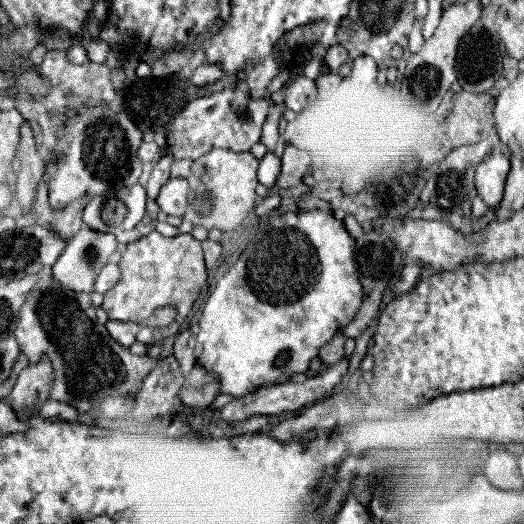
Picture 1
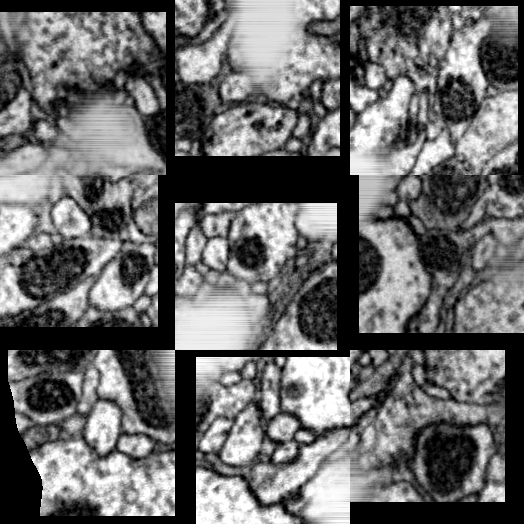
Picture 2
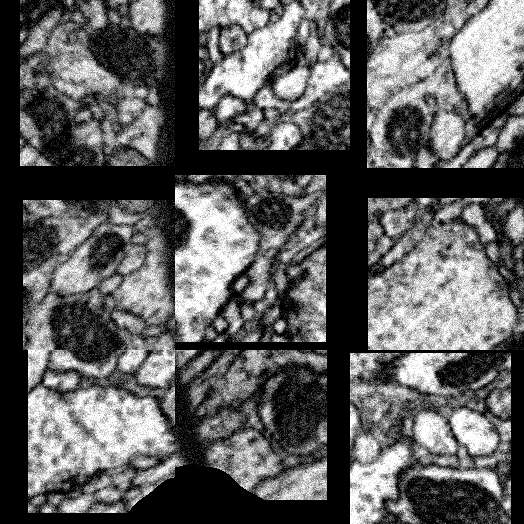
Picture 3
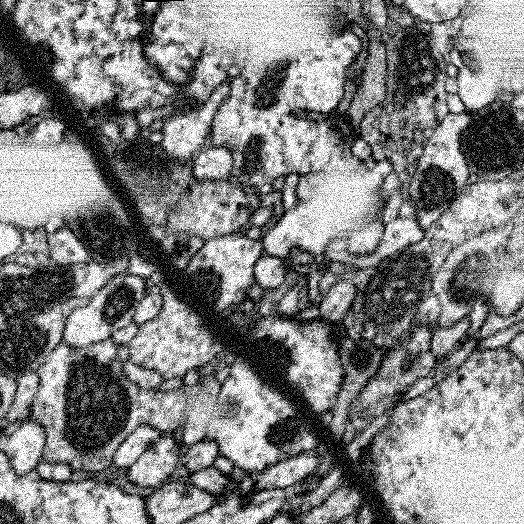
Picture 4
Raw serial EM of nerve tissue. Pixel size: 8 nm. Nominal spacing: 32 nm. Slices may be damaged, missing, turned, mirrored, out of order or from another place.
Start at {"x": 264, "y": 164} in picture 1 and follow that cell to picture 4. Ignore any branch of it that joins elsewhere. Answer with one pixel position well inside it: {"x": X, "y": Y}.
{"x": 271, "y": 272}

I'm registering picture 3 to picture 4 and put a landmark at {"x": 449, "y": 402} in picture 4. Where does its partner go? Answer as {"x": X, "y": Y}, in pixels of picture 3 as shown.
{"x": 411, "y": 278}

